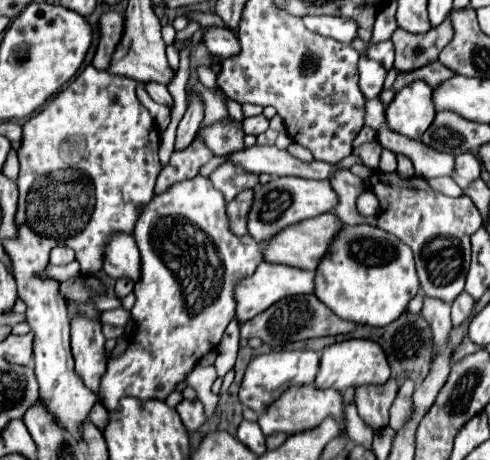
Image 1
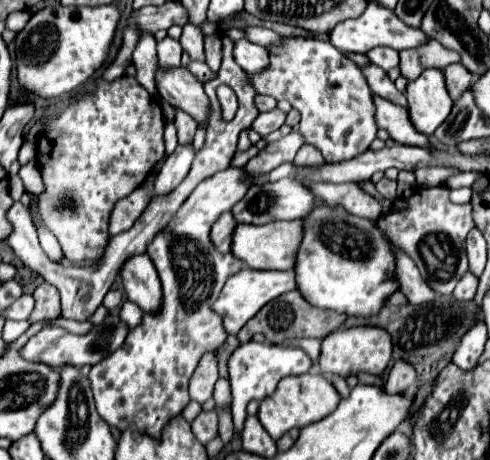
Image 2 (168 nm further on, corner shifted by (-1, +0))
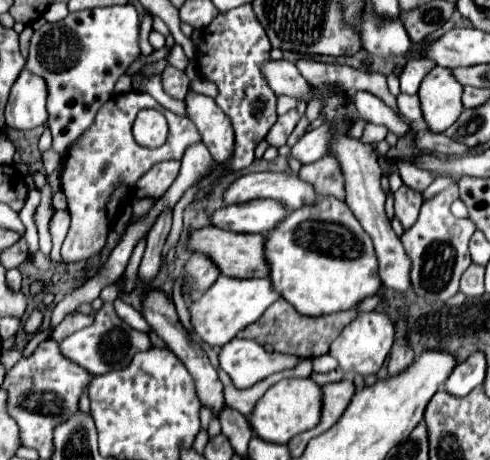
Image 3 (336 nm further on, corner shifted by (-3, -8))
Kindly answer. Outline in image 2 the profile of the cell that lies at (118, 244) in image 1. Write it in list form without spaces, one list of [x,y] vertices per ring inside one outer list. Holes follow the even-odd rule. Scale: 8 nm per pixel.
[[[147,254],[127,260],[121,268],[121,278],[131,302],[135,302],[147,314],[159,312],[163,290],[159,284],[159,274],[155,272],[155,266],[151,264],[151,258]]]

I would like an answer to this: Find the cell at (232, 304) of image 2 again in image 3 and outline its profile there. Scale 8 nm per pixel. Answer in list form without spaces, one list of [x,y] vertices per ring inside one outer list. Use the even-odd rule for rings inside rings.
[[[219,276],[217,282],[197,302],[193,302],[189,306],[195,334],[209,344],[225,346],[237,336],[239,330],[257,322],[261,318],[261,314],[279,298],[281,298],[281,294],[273,288],[273,282],[269,278],[237,280],[237,278],[229,278],[229,276]]]

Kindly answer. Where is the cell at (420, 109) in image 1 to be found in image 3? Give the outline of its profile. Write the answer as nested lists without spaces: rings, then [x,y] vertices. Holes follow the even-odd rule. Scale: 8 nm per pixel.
[[[435,66],[419,86],[419,100],[427,130],[445,132],[463,112],[463,86],[453,78],[449,68]]]

